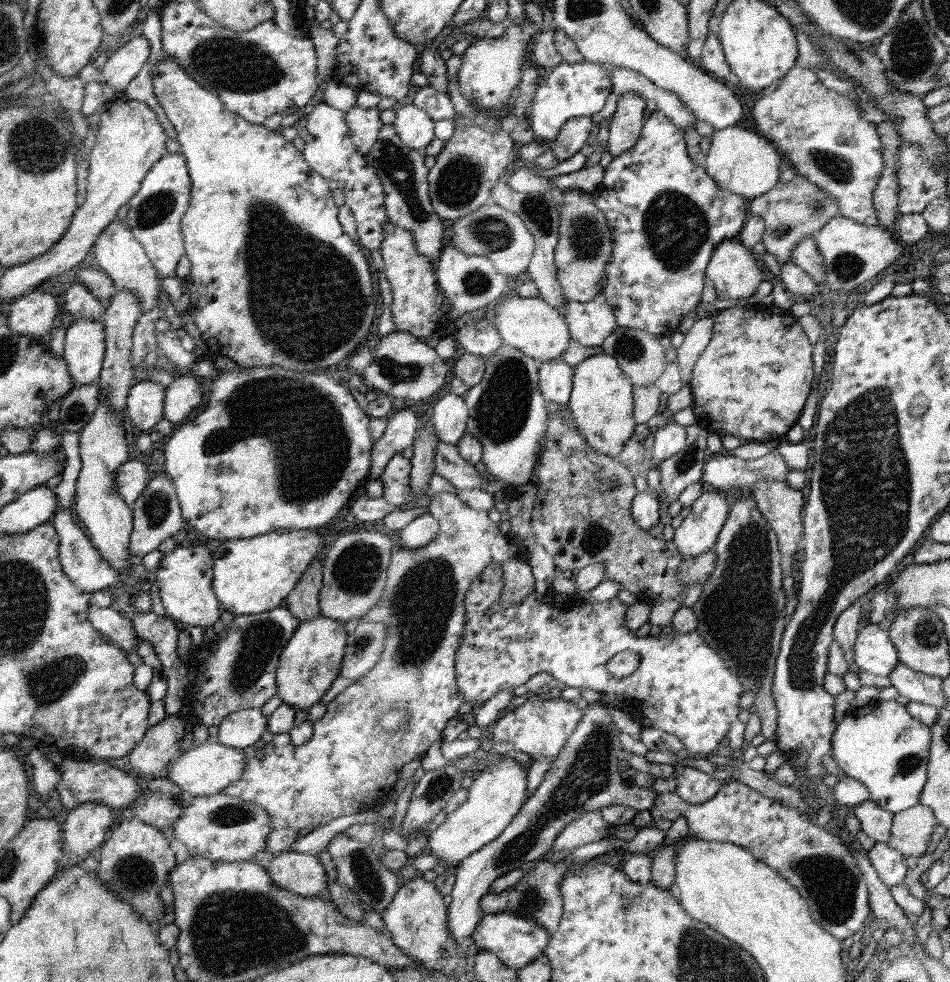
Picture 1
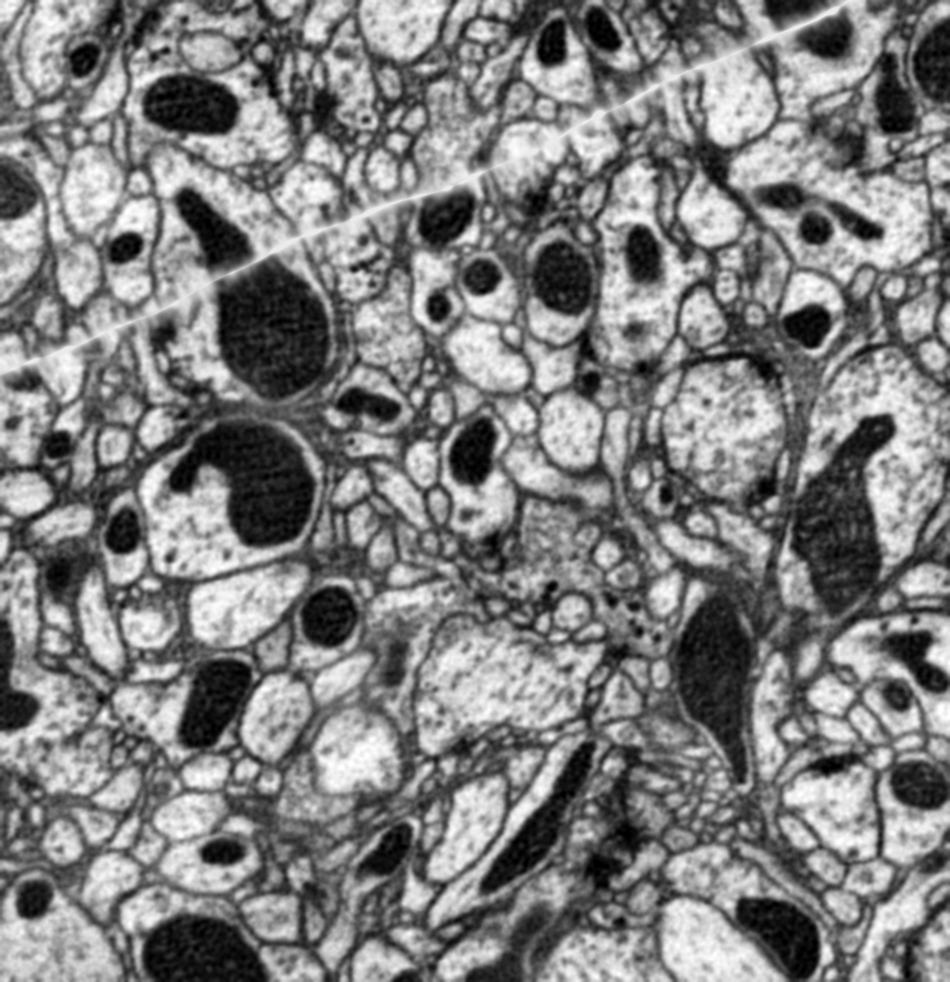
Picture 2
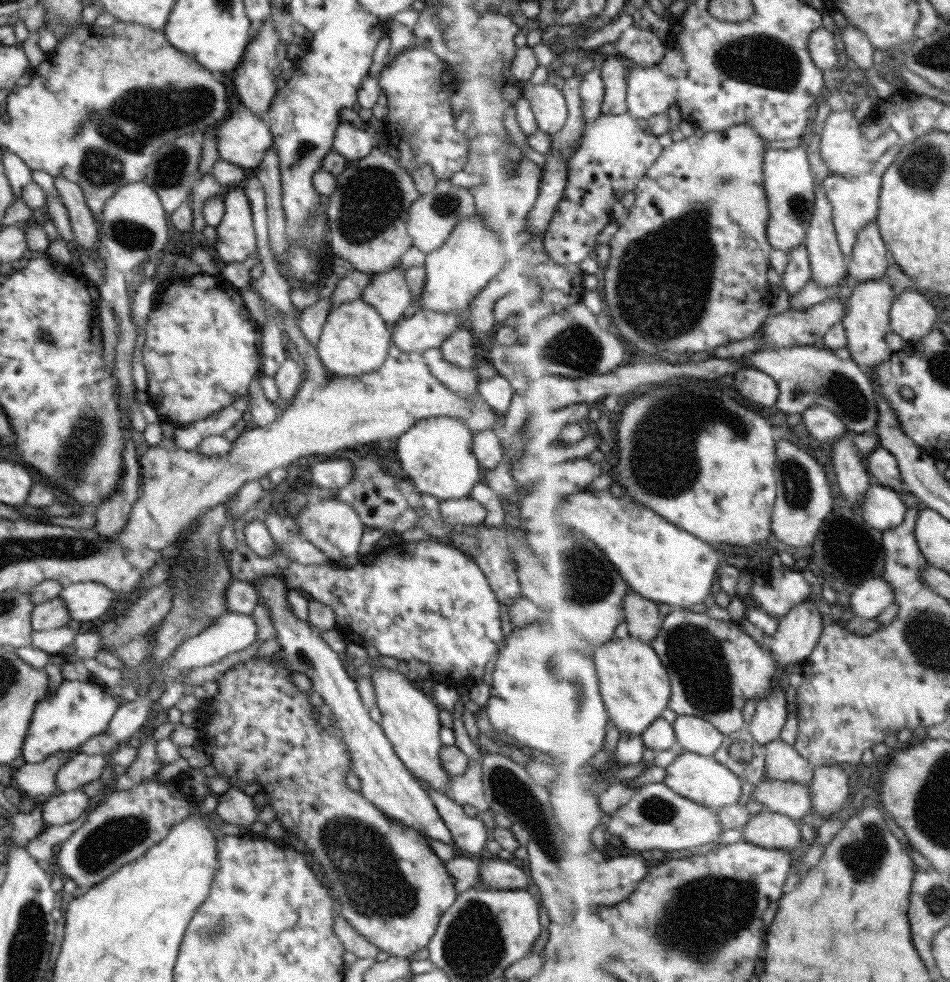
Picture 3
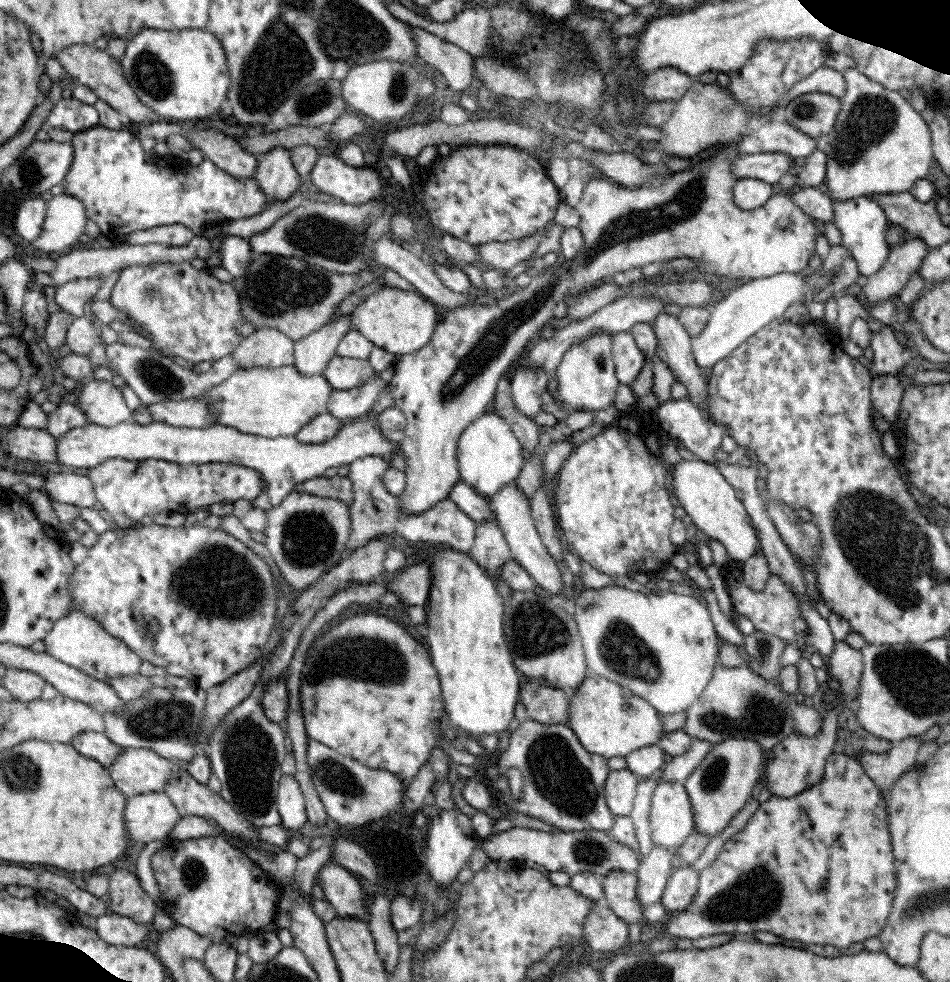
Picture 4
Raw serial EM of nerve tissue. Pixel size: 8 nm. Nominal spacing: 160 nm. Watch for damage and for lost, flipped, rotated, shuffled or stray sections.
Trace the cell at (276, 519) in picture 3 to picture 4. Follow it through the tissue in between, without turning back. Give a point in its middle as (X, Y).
(629, 361)

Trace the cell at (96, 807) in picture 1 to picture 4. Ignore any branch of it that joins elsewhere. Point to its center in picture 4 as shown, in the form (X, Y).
(604, 930)

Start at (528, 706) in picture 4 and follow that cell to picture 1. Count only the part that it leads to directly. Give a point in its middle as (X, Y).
(304, 603)

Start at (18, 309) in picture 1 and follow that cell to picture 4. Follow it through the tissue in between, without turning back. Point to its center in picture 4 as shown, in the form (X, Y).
(153, 816)

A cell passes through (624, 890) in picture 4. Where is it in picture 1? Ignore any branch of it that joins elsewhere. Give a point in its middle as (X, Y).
(162, 741)

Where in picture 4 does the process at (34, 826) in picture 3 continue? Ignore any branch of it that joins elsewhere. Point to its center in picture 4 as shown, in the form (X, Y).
(922, 219)

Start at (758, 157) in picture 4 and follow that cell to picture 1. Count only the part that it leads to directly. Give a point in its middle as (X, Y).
(914, 686)

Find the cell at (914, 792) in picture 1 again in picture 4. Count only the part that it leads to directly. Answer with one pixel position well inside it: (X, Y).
(862, 221)

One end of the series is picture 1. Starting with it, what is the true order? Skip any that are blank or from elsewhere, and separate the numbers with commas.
1, 2, 3, 4

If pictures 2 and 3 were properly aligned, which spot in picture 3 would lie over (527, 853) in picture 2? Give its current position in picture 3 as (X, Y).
(372, 780)

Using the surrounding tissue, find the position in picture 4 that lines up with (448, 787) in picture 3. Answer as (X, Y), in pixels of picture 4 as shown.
(779, 596)

